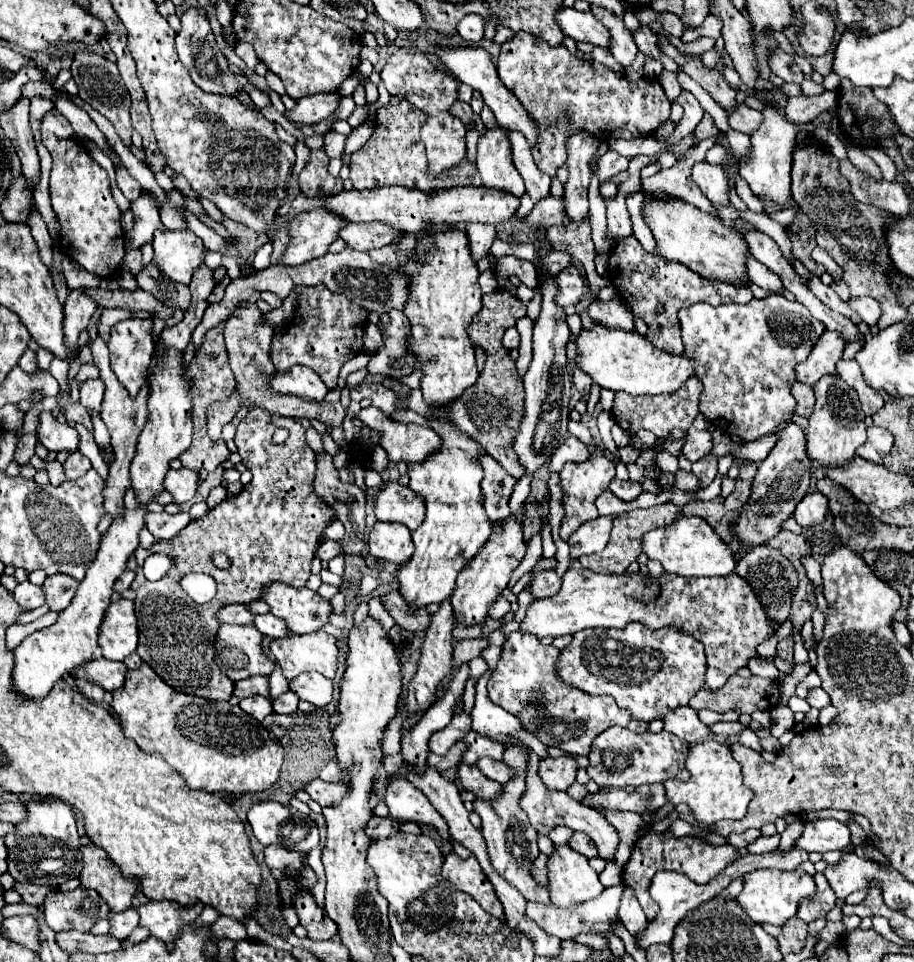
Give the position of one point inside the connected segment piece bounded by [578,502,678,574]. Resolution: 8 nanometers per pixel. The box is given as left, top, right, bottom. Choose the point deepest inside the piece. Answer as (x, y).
(625, 545)

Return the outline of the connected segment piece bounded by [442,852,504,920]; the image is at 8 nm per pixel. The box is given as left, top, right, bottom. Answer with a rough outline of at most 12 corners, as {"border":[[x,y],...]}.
{"border":[[444,856],[442,876],[494,918],[504,910],[474,856]]}

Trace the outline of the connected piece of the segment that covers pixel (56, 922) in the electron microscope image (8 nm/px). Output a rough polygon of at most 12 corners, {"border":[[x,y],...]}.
{"border":[[96,890],[50,892],[44,914],[54,932],[88,932],[108,916]]}

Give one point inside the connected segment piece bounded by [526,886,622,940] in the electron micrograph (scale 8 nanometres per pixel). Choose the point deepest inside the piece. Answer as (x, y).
(594, 916)

